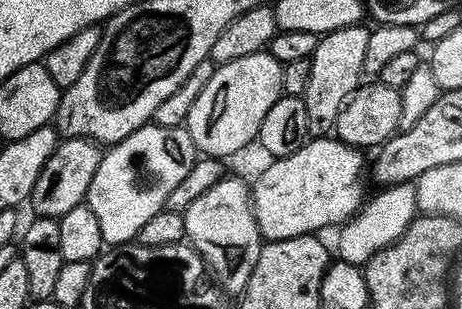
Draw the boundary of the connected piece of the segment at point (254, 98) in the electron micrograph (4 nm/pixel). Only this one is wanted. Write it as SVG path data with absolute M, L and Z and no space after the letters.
M266 50L221 63L215 69L212 80L208 80L204 92L196 96L196 104L192 104L184 123L184 129L194 141L195 151L226 160L244 144L257 139L268 108L283 97L282 68L283 63L277 62Z

